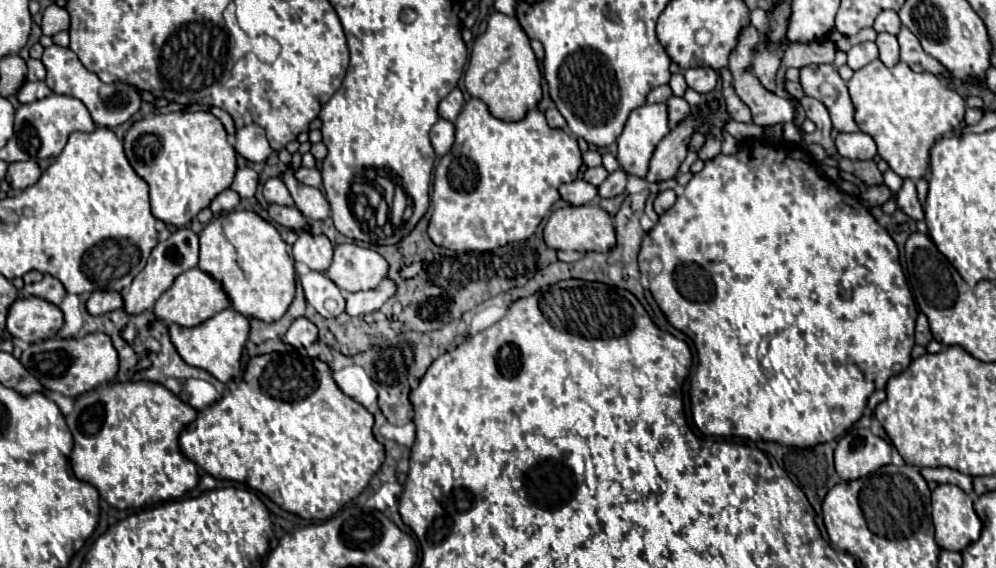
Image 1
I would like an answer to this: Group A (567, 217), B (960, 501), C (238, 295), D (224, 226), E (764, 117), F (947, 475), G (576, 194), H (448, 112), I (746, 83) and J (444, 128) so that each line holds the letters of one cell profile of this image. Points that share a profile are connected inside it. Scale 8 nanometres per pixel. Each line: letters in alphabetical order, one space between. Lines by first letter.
A
B
C D
E I
F
G
H
J

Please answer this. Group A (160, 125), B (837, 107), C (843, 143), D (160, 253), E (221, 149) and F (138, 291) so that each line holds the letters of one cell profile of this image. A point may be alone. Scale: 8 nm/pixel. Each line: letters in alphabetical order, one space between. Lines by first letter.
A E
B
C
D F

